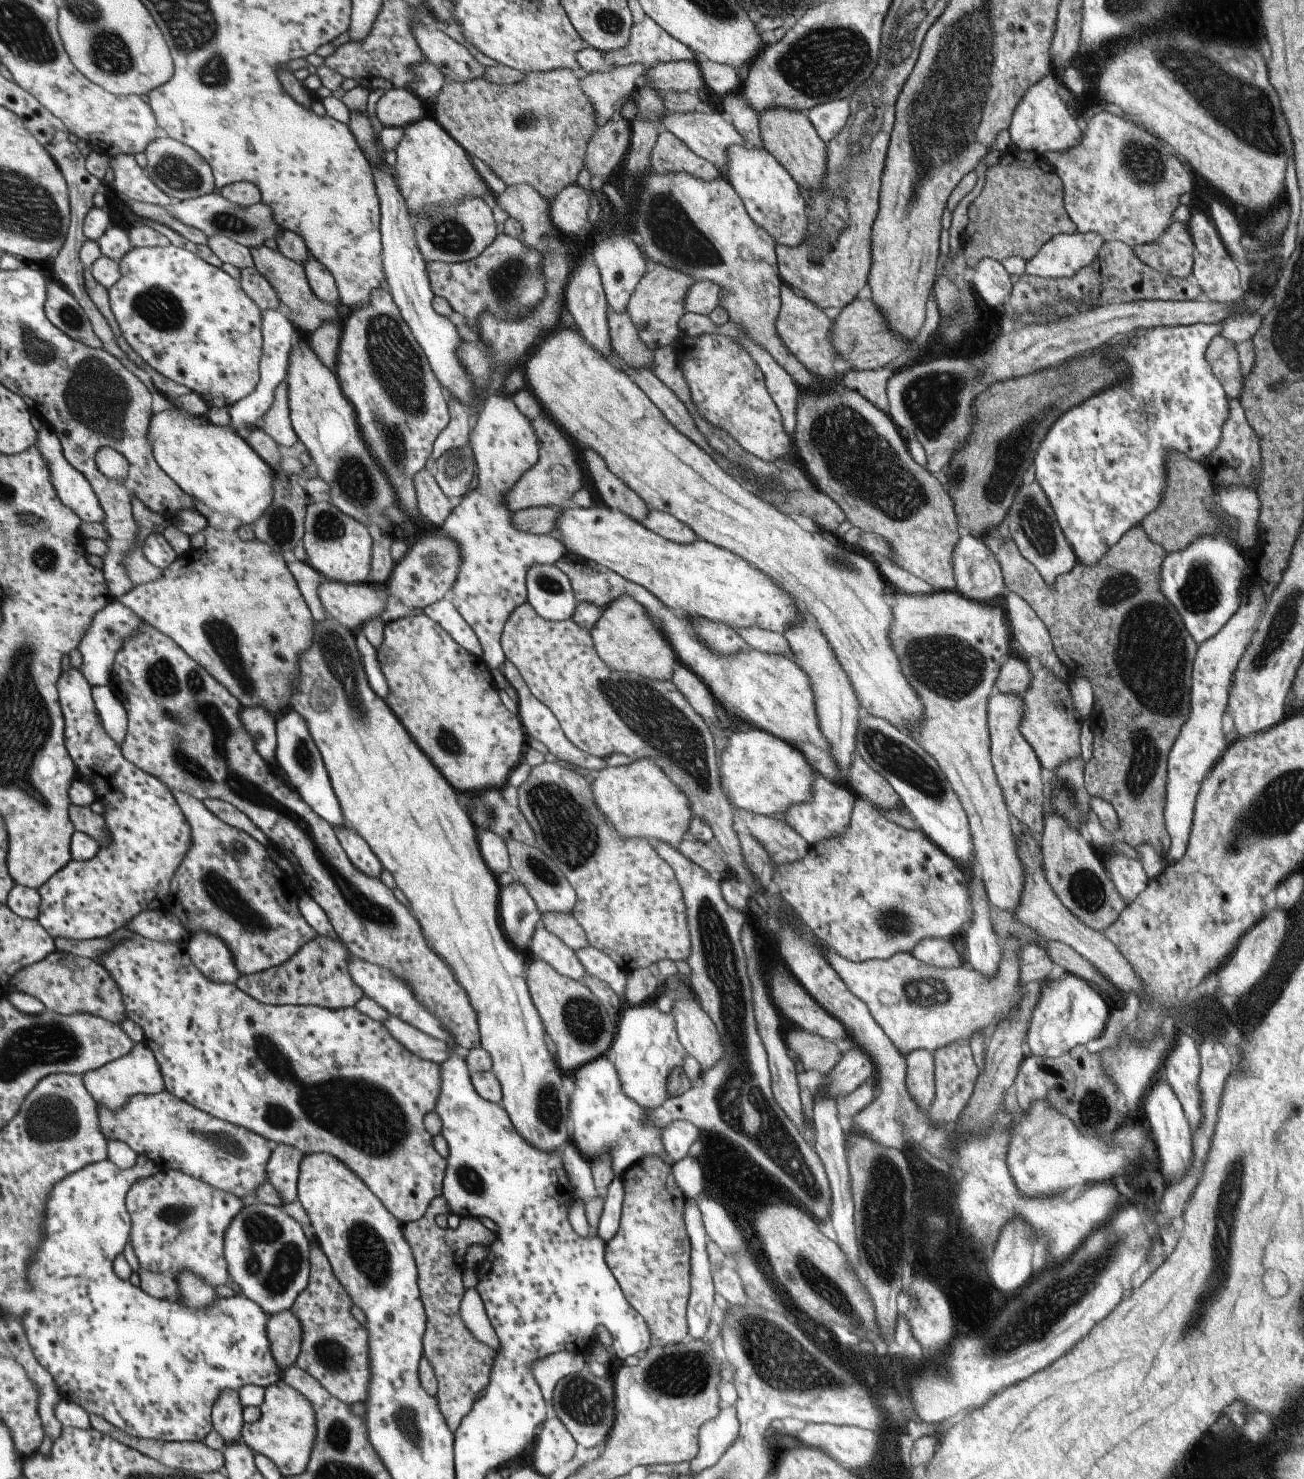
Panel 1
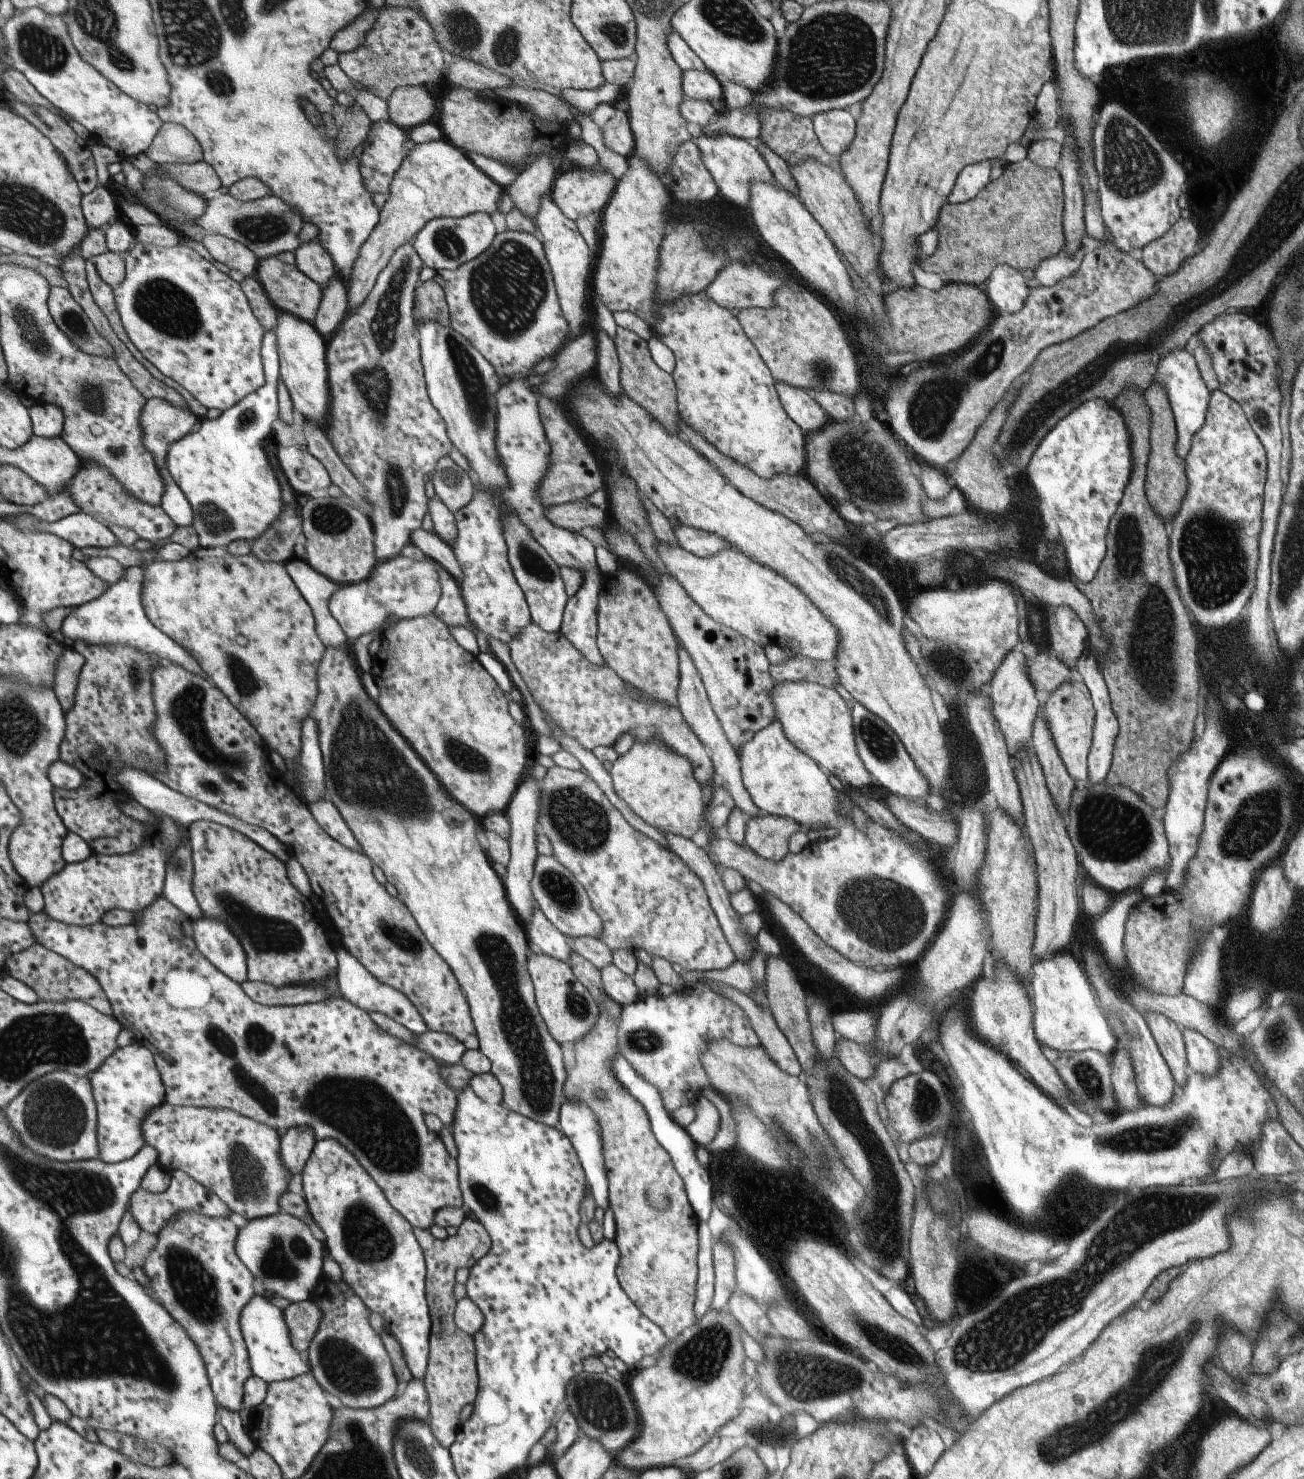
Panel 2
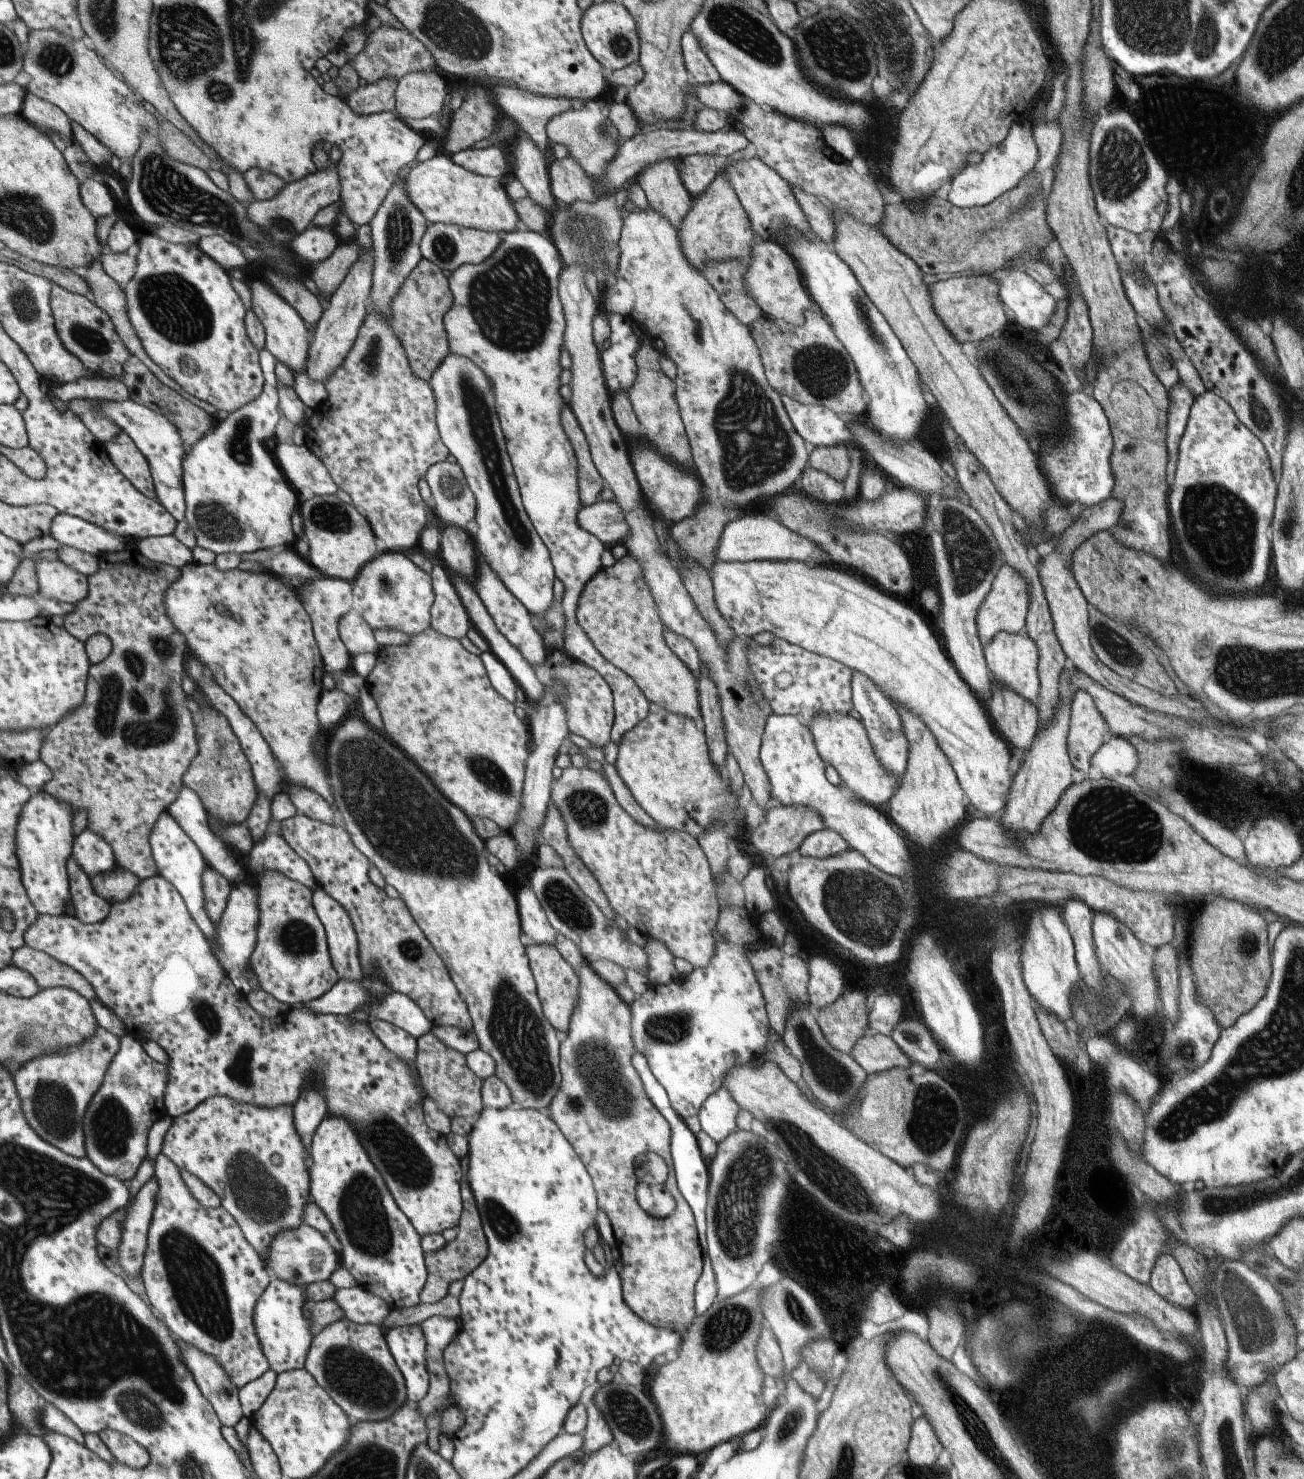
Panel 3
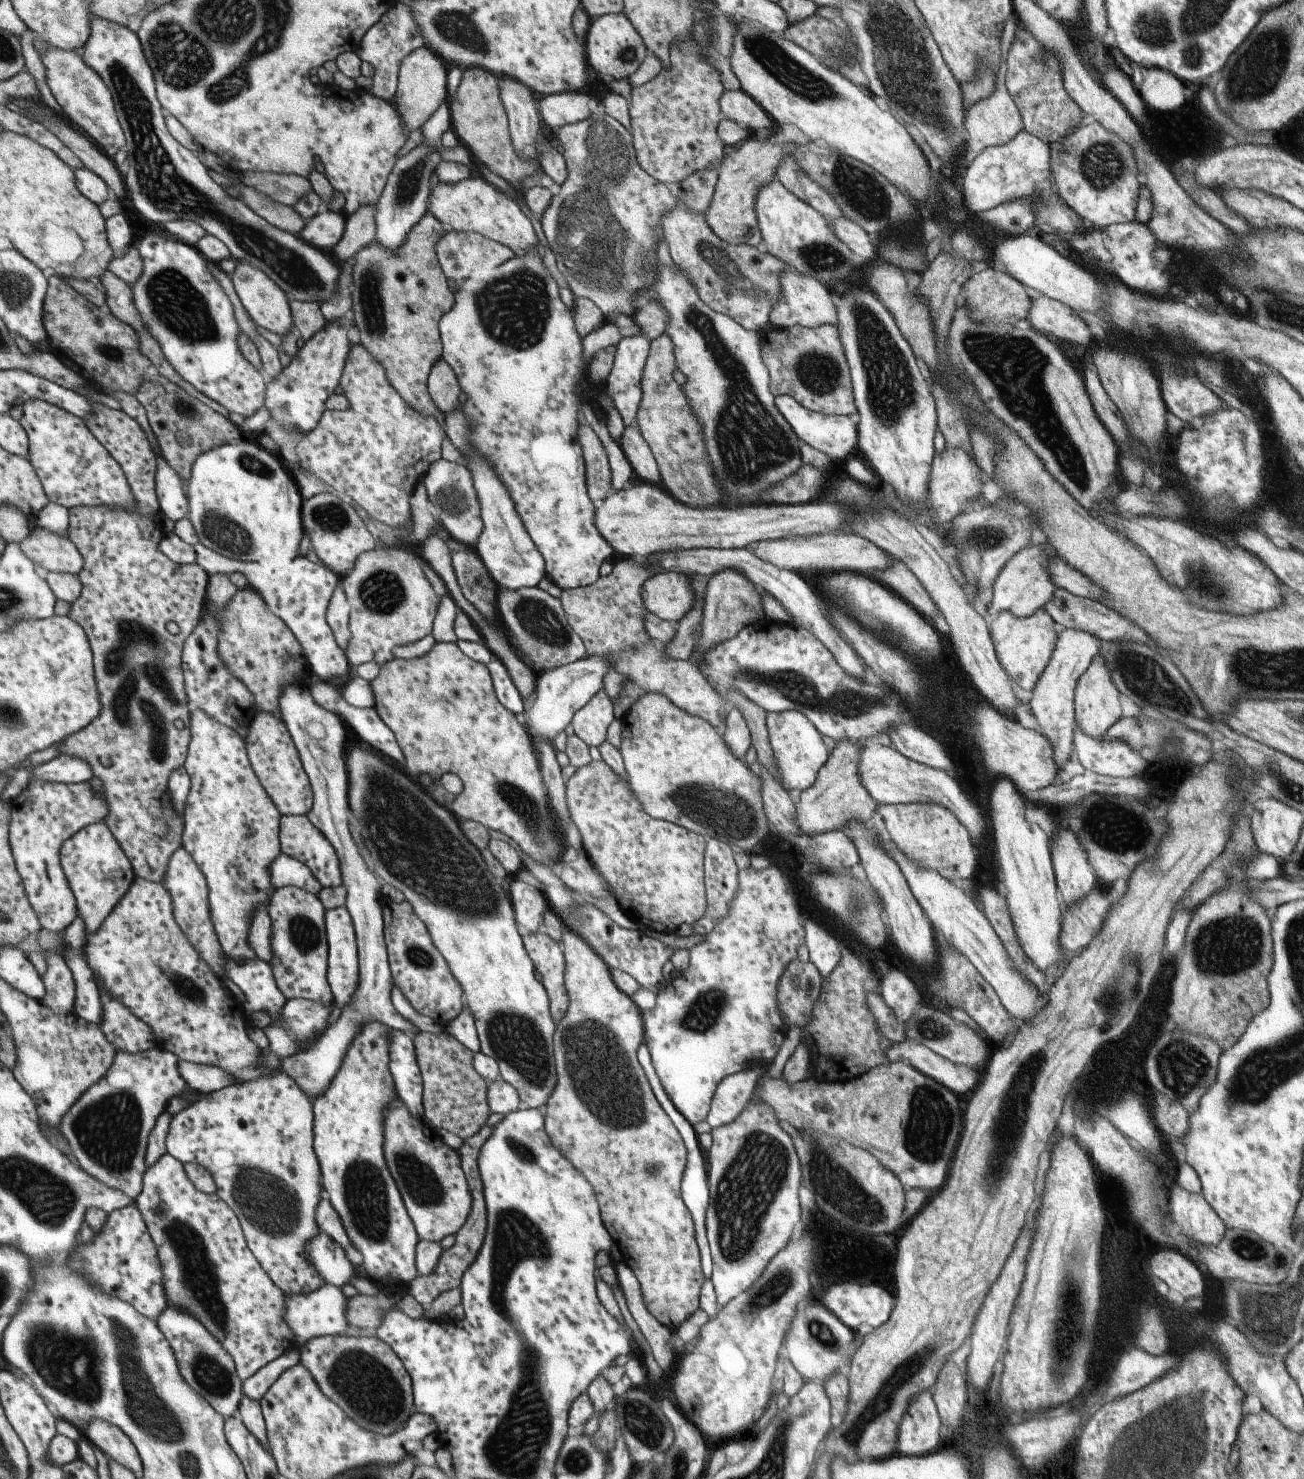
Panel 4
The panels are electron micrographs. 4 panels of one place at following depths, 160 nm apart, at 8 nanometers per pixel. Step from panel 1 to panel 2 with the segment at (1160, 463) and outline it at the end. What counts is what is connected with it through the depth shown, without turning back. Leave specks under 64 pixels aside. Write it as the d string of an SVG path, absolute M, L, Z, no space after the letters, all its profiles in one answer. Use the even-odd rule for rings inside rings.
M1175 349L1168 355L1159 359L1153 381L1162 384L1167 395L1168 405L1172 412L1172 419L1175 430L1175 442L1173 452L1178 458L1184 459L1189 450L1190 440L1194 432L1204 421L1205 409L1209 400L1210 390L1201 380L1197 365L1187 349ZM1083 401L1045 433L1024 470L1044 529L1059 536L1068 574L1089 582L1105 554L1109 519L1131 472L1129 437L1111 402Z

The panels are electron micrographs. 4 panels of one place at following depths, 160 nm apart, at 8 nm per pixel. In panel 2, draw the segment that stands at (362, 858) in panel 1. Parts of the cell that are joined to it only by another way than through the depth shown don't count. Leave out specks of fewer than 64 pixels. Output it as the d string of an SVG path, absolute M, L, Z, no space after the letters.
M330 798L321 799L320 801L308 805L313 813L315 820L341 844L347 845L354 851L364 853L360 848L359 841L349 828L347 821L343 818L336 804Z

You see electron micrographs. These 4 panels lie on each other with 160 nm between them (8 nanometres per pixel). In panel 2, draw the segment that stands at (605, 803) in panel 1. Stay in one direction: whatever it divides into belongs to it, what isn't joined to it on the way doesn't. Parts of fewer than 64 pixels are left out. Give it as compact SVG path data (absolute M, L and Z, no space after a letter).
M635 739L631 748L612 762L609 774L616 795L649 826L688 839L701 826L702 790L694 777L693 767L685 755L675 752L661 739Z

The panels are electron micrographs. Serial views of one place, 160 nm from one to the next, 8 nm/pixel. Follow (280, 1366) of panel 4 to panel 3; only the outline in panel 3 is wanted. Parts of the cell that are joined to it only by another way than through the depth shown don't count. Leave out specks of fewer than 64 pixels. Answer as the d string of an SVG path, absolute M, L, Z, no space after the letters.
M269 1369L261 1378L249 1382L240 1388L240 1401L244 1416L252 1419L262 1404L269 1398L276 1385L278 1375L275 1370Z

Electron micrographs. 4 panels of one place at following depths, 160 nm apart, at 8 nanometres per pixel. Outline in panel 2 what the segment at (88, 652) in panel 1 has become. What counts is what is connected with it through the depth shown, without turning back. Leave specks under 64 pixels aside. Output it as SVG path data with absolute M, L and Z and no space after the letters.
M135 570L129 578L112 584L98 599L76 606L63 620L63 629L71 640L82 640L91 644L124 644L131 645L146 653L155 655L161 662L175 663L189 672L202 676L211 682L196 658L172 637L158 629L147 616L142 604L142 588L145 571Z

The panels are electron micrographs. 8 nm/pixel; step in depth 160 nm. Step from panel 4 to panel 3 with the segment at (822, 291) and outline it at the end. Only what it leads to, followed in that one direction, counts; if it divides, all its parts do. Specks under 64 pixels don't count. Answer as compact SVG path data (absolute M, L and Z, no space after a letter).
M773 241L755 244L750 253L753 254L753 258L747 264L744 283L764 316L792 325L802 325L804 323L802 314L811 306L811 299L791 255L781 244L775 244Z

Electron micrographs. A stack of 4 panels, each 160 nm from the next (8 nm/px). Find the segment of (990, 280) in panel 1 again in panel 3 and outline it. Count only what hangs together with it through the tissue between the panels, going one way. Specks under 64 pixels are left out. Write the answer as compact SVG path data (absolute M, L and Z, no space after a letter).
M1013 271L1006 277L997 275L998 297L1004 306L1007 320L1030 331L1049 324L1056 310L1053 299L1041 285L1023 271Z

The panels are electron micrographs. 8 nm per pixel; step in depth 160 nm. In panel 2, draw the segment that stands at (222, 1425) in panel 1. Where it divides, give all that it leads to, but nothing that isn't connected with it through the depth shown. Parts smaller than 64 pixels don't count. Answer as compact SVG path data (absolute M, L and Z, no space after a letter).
M179 1211L158 1232L156 1245L143 1265L156 1299L195 1341L219 1406L235 1412L242 1410L245 1383L254 1376L241 1315L260 1291L255 1273L236 1251L241 1224L234 1216L217 1218L199 1211Z

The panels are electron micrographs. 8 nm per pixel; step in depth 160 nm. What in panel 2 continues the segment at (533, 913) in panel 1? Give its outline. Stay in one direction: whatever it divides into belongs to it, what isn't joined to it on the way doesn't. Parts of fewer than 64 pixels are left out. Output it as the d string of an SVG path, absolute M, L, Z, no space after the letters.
M526 777L517 787L516 794L513 795L512 802L509 803L506 814L510 826L510 833L507 838L511 846L511 858L508 860L505 874L506 899L510 908L521 917L521 920L529 922L531 912L531 893L529 890L529 880L535 874L535 864L538 852L536 851L536 832L538 831L538 817L540 816L540 780L536 781Z

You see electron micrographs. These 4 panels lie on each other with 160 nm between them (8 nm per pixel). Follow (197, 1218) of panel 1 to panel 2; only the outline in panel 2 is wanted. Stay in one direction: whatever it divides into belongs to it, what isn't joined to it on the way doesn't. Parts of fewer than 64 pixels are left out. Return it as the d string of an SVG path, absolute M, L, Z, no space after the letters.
M185 1171L172 1172L172 1182L169 1190L164 1193L155 1194L141 1187L132 1196L129 1209L131 1209L134 1217L140 1222L143 1230L155 1236L158 1236L158 1232L163 1227L166 1227L166 1224L179 1211L199 1211L208 1217L217 1218L233 1216L231 1207L224 1200L221 1200L217 1193L214 1193L212 1189L208 1189L204 1184L197 1182Z

